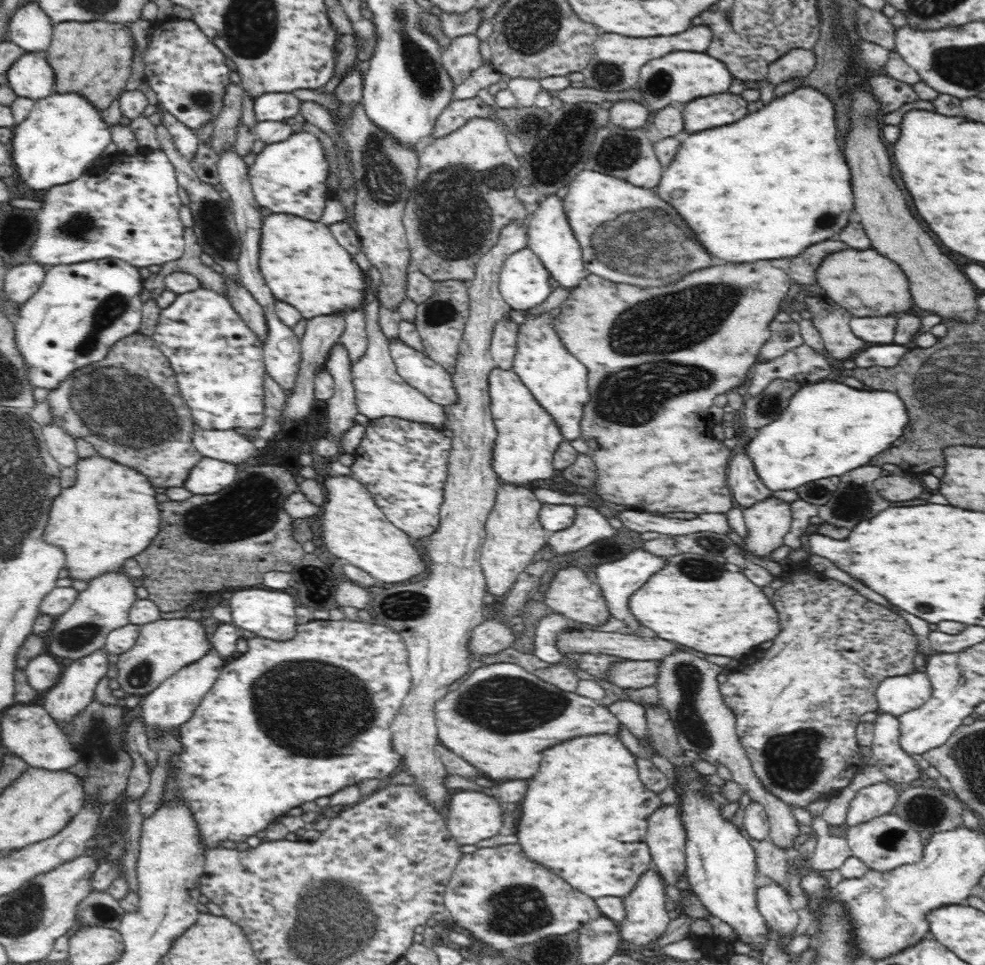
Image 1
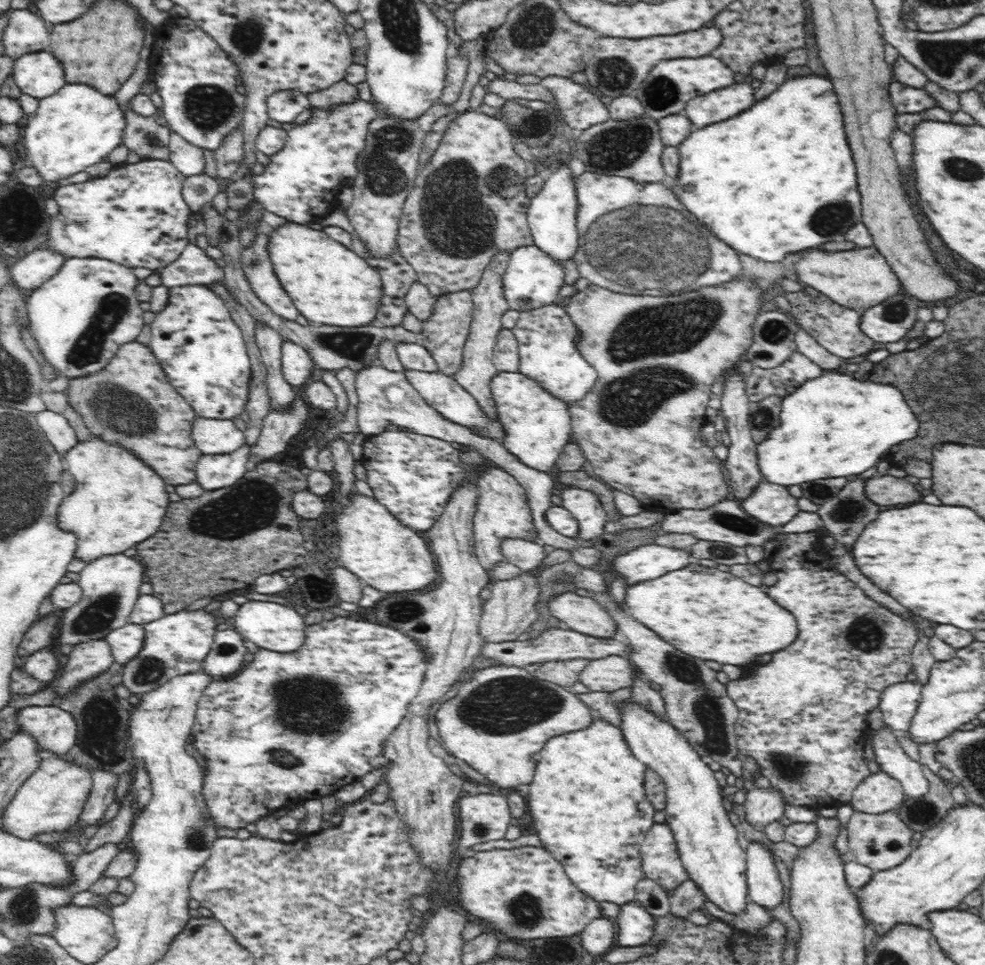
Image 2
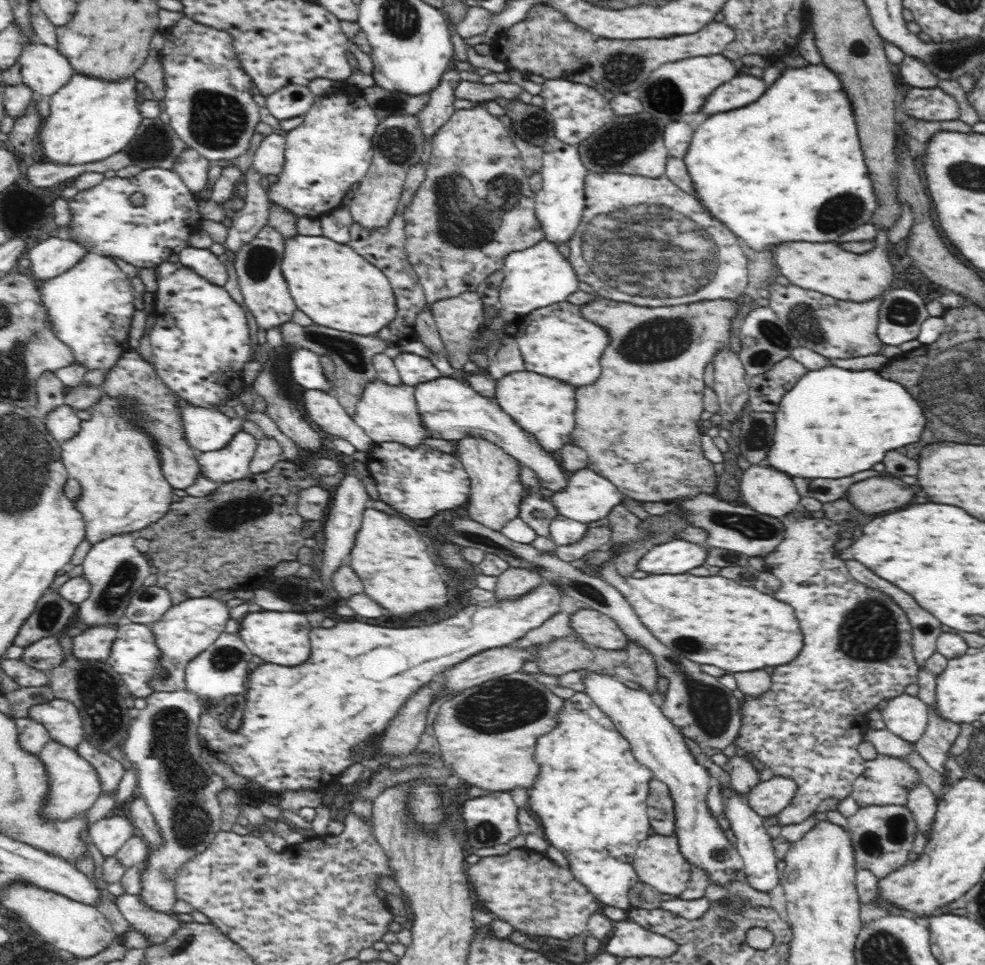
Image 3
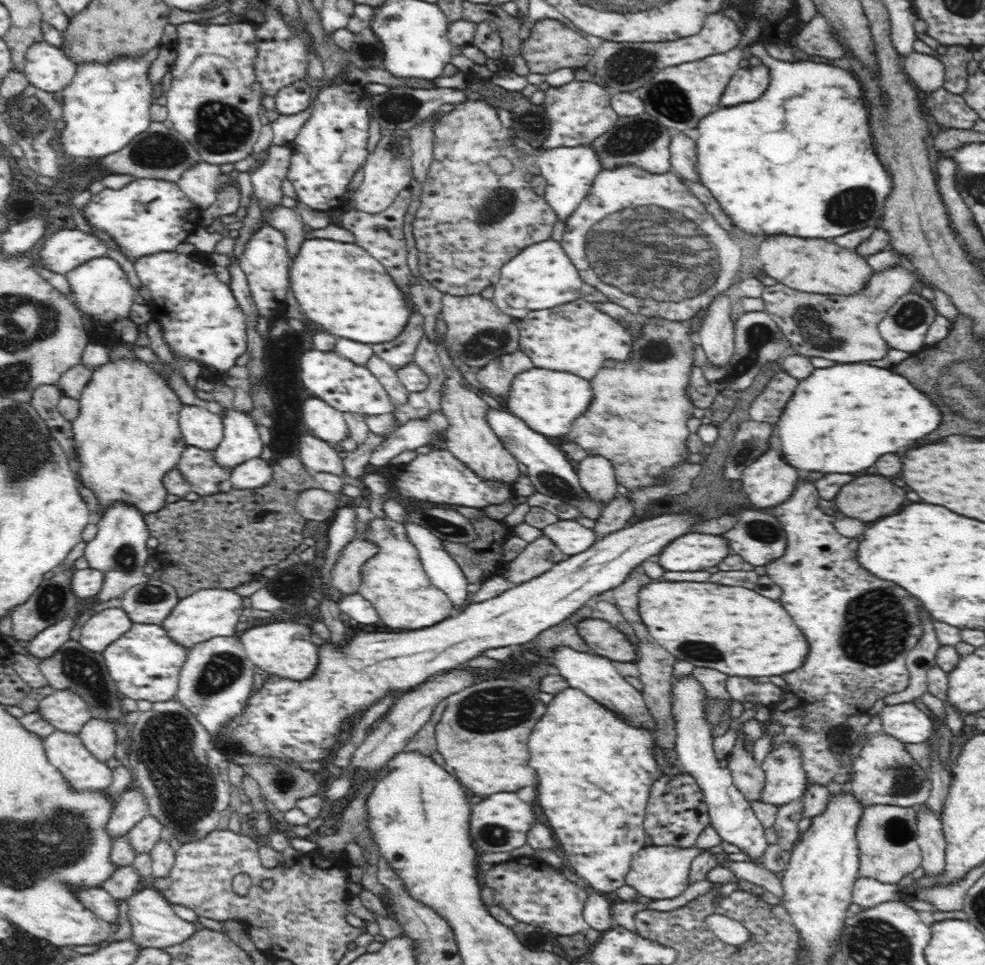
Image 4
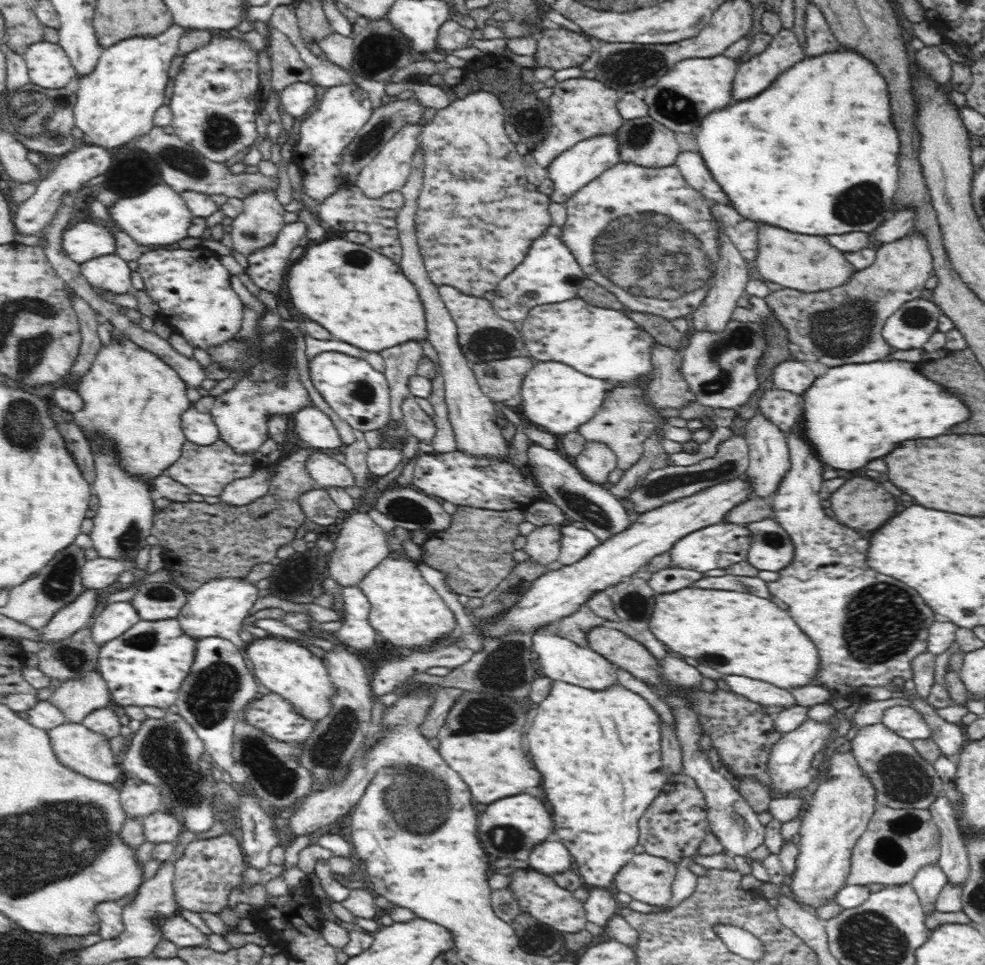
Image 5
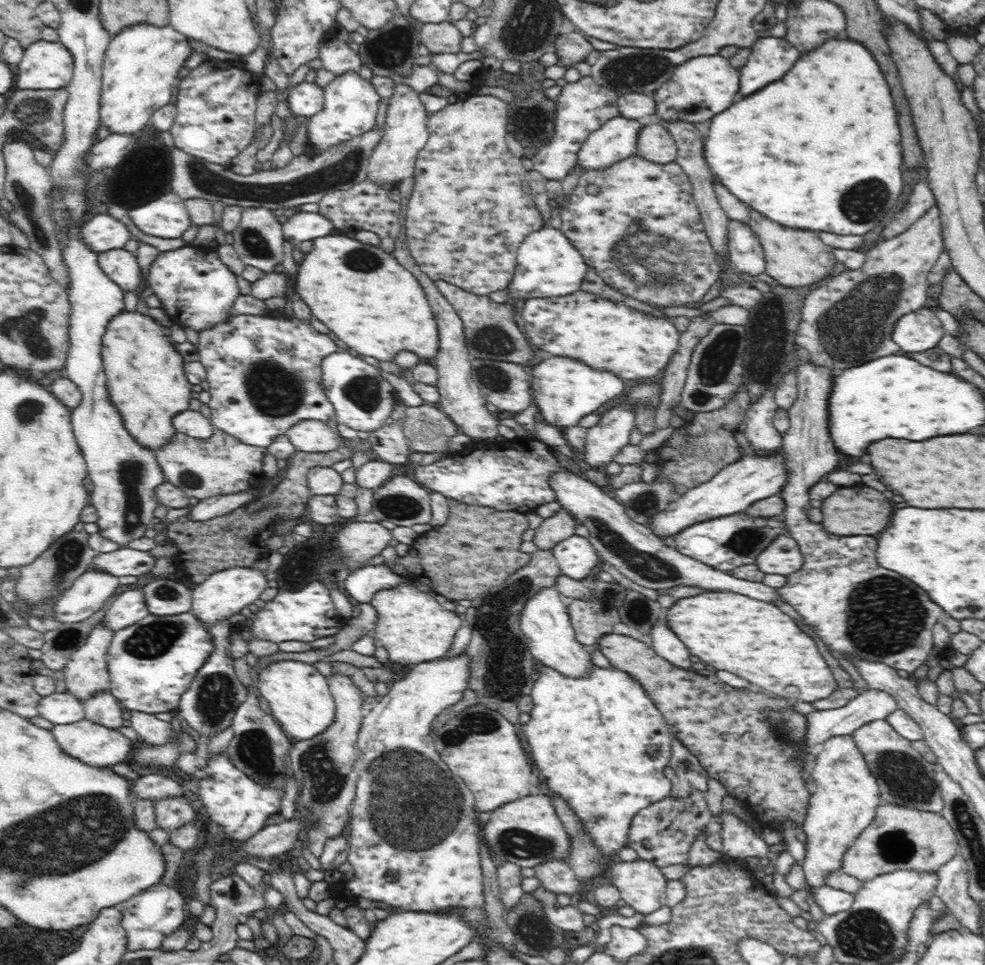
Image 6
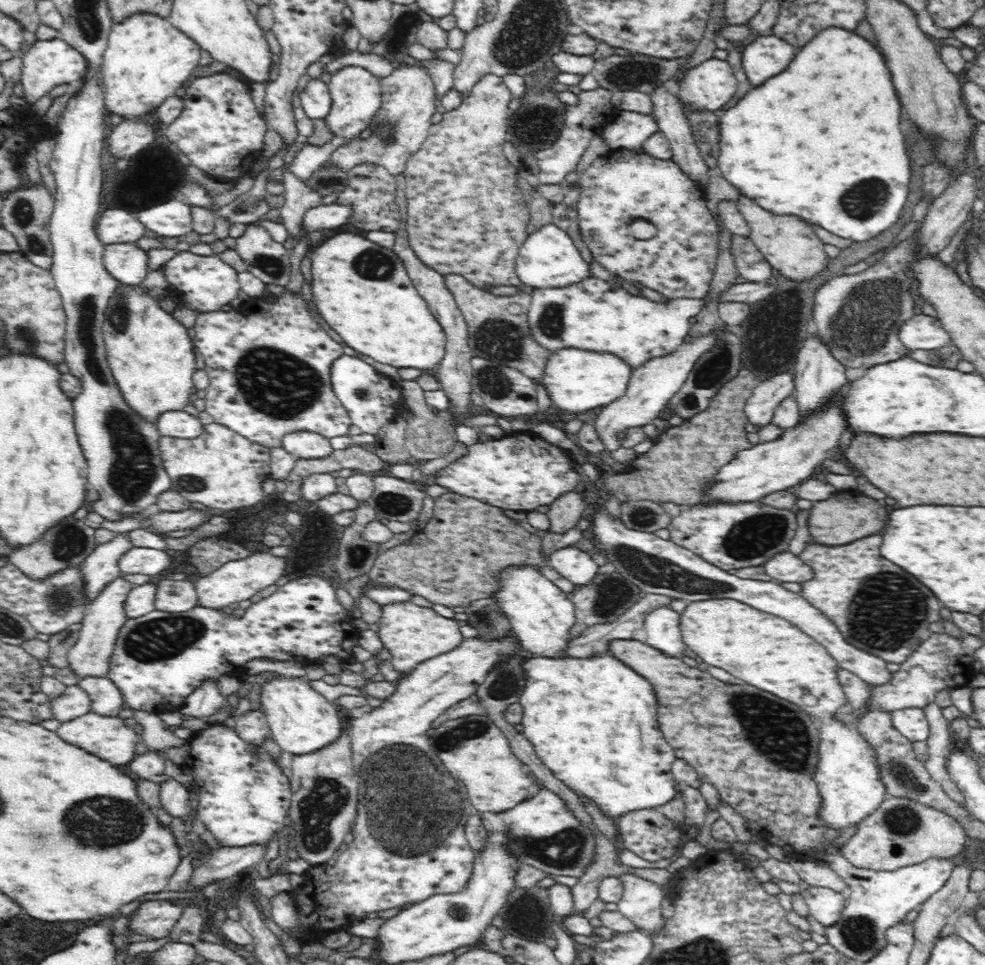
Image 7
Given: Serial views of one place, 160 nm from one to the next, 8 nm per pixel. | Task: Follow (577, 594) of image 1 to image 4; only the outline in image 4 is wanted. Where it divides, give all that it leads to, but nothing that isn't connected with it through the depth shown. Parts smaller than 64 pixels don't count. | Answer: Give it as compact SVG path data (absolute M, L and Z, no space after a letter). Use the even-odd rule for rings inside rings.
M586 617L577 624L577 631L596 655L620 662L638 659L637 647L628 636L602 618Z

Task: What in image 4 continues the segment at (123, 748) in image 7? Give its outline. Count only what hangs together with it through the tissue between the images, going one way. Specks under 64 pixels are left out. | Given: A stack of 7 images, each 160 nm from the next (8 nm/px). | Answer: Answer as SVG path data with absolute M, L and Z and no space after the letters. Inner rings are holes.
M55 730L43 739L45 753L76 792L96 792L112 783L112 767L98 760L81 741L79 733Z

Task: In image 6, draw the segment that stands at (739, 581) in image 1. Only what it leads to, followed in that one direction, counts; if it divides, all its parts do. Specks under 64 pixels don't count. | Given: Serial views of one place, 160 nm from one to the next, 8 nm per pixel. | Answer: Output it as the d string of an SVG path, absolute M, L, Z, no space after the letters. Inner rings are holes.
M705 591L696 596L680 598L664 611L663 616L665 623L686 645L690 654L698 656L704 664L750 680L763 692L774 693L791 702L812 703L820 698L828 698L838 688L835 676L820 656L818 644L806 632L802 632L788 614L768 602L760 602L734 592Z

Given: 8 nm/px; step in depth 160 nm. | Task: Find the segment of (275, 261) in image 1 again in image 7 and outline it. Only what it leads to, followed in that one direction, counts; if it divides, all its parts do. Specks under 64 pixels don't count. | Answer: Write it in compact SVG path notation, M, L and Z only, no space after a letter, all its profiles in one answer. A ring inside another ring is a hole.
M346 232L339 233L314 247L308 256L312 268L312 298L326 324L336 330L346 346L373 358L376 362L396 369L415 368L434 371L445 356L445 332L420 296L404 263L391 248L386 248L366 237Z

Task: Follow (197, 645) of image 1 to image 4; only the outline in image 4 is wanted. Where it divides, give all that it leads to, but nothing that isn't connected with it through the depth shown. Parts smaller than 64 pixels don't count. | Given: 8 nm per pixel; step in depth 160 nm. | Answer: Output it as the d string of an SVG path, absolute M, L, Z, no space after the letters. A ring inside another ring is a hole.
M233 586L228 588L206 588L180 599L170 614L161 622L166 634L177 644L186 649L193 648L215 636L238 636L236 624L244 609L244 598L234 593Z

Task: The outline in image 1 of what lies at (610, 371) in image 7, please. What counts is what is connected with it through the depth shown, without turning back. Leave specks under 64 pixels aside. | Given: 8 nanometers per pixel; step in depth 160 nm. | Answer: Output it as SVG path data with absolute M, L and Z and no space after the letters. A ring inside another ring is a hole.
M494 368L490 372L489 396L497 431L492 451L493 469L500 482L530 486L535 480L552 478L554 452L564 439L556 421L534 399L534 394L513 371Z

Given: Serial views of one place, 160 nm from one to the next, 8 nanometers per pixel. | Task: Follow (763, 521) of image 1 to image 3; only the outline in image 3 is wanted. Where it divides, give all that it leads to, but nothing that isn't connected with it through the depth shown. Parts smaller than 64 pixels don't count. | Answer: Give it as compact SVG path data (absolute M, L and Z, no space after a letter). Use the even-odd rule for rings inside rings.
M766 462L752 464L742 472L742 500L756 512L780 519L802 508L802 497L792 480Z

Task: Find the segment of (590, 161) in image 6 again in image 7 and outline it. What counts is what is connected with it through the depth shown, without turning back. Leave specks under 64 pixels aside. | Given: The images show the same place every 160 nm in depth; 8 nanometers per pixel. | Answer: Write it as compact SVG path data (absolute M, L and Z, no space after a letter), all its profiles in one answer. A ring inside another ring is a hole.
M618 110L603 128L601 137L609 151L633 151L640 149L645 140L658 131L658 123L652 114Z

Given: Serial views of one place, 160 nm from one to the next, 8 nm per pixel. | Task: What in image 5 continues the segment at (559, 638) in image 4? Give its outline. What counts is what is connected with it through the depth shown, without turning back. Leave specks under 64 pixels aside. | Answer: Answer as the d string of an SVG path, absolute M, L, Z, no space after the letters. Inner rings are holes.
M582 604L574 614L558 620L553 630L578 646L588 647L588 631L604 624L606 619L600 618L588 605Z

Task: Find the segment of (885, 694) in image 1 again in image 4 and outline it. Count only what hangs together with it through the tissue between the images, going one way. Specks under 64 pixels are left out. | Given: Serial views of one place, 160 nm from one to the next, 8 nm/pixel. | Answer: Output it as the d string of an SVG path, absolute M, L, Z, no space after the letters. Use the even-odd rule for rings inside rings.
M913 702L885 705L879 716L882 732L903 743L918 744L934 734L932 719Z

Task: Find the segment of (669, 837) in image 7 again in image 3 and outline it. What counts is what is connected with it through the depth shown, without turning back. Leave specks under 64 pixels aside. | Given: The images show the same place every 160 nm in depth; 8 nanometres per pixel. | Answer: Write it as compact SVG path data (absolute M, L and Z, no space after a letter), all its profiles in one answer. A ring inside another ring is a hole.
M654 778L650 780L647 813L654 832L661 836L676 837L673 800L664 781Z

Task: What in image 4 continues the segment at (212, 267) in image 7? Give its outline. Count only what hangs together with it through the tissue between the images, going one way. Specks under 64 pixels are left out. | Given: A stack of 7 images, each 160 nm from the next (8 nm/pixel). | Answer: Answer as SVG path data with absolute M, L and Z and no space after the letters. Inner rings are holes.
M176 251L158 252L158 254L142 256L142 258L136 258L136 260L133 261L133 264L136 270L136 274L138 275L138 278L141 280L141 284L143 286L146 286L146 288L148 288L148 290L150 290L151 292L151 305L153 305L156 309L156 314L154 314L154 318L156 318L155 320L161 324L161 336L163 339L162 343L164 344L165 349L172 351L172 355L174 355L174 357L180 357L180 359L192 360L194 362L197 362L198 365L200 365L200 367L203 369L202 376L206 375L208 378L211 378L215 382L219 380L217 377L214 377L214 374L220 373L220 375L224 376L224 373L226 373L228 370L230 370L230 368L236 365L236 360L238 360L240 356L243 356L247 348L246 313L238 304L238 301L236 300L236 297L234 296L234 293L232 292L232 289L229 286L229 283L220 280L216 276L216 273L213 271L213 268L211 267L210 263L202 263L196 261L194 260L194 258L191 258L190 255L180 254Z

